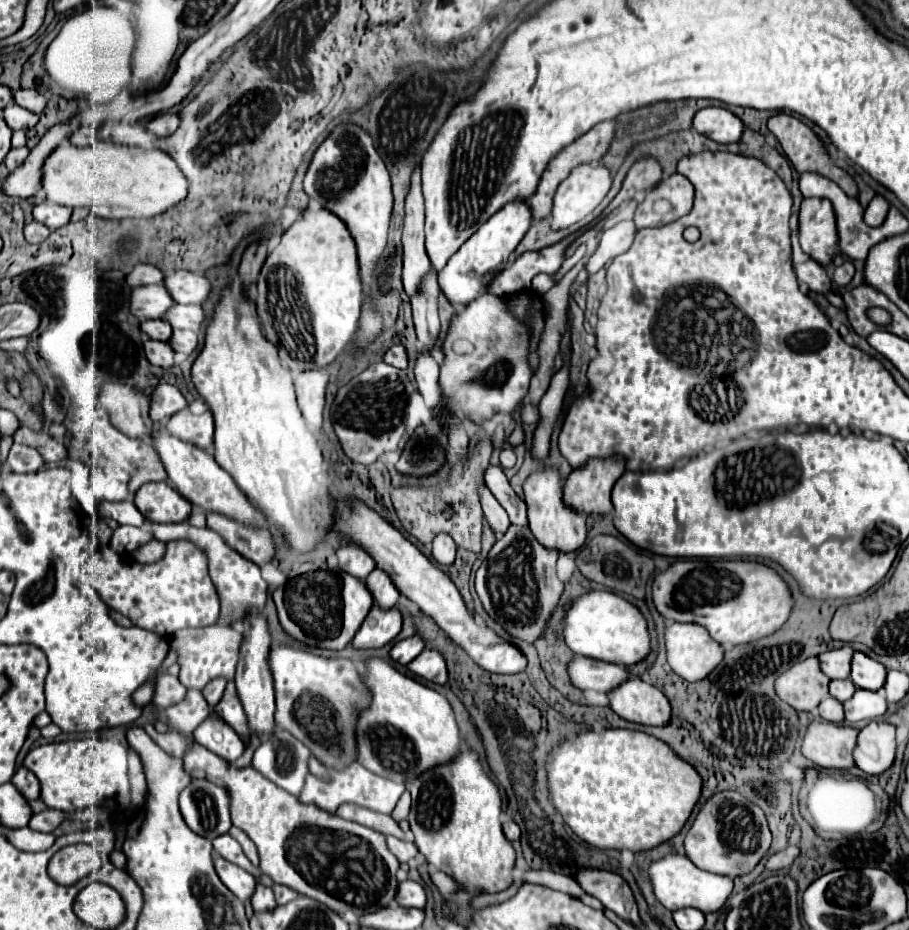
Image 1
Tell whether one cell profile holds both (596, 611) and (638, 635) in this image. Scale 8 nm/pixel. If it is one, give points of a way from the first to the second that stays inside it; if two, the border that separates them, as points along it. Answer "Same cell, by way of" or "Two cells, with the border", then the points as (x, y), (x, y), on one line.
Same cell, by way of (617, 630)

